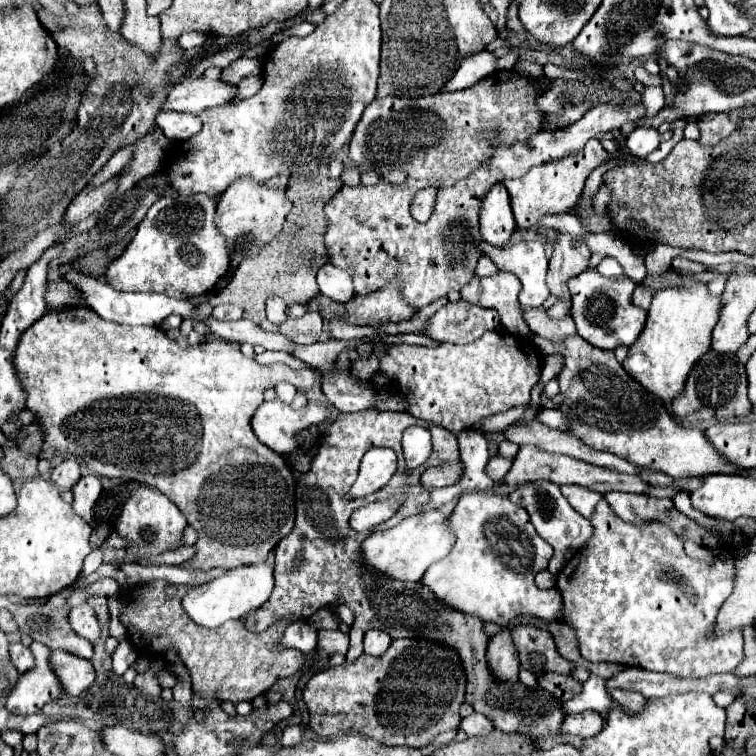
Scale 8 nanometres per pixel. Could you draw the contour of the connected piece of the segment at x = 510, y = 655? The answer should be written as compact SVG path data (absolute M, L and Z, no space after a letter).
M501 628L497 634L491 636L487 648L487 662L491 666L491 672L499 680L511 680L511 682L517 680L519 656L509 628Z

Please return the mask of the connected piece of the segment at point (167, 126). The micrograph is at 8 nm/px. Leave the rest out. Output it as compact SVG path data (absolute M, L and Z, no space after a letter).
M159 112L157 126L163 134L171 140L189 140L201 130L201 122L197 114L183 114L183 112Z

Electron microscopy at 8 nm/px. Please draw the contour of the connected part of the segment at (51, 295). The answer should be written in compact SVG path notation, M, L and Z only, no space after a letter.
M57 280L57 282L49 282L47 290L45 290L45 302L49 308L61 308L69 302L75 302L75 298L71 296L71 292L75 292L75 288L71 284L67 284L65 280Z

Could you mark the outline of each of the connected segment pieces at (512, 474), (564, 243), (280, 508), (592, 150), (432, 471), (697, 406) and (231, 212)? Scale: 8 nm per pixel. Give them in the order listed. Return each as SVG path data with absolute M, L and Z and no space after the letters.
M521 446L511 470L505 476L505 484L509 486L517 486L517 484L525 484L525 482L533 482L533 480L551 480L555 484L579 484L585 486L589 490L595 490L599 494L607 494L613 490L619 492L647 492L651 486L647 482L643 482L637 474L623 474L611 468L601 468L601 466L591 466L587 462L579 462L571 456L563 456L563 454L547 454L545 450L539 450L537 446Z
M559 232L553 256L549 260L549 272L547 272L547 286L551 294L555 294L559 300L569 298L567 280L581 274L589 268L591 252L577 236Z
M71 310L71 312L47 312L41 320L37 320L19 340L19 346L15 350L15 368L17 374L27 390L27 408L37 416L37 422L43 424L45 430L45 442L43 450L49 454L55 452L65 452L73 454L79 460L83 460L89 470L95 476L105 476L105 478L125 478L125 480L137 480L141 484L149 484L165 492L185 514L187 522L191 528L197 532L197 552L191 560L183 562L181 566L187 570L203 570L209 572L213 568L221 570L233 570L243 564L257 564L267 560L269 552L277 546L281 538L285 538L293 530L295 522L295 480L285 464L283 456L271 452L267 446L263 446L253 430L251 430L251 414L261 406L263 402L263 392L271 386L275 386L281 380L293 382L297 390L307 390L315 384L317 376L311 368L305 370L291 370L287 364L275 362L269 366L261 366L255 360L247 358L241 354L239 346L227 340L207 340L197 346L187 346L181 348L175 340L169 340L161 328L149 328L149 326L123 326L123 324L113 324L103 318L99 318L93 310Z
M593 140L593 146L585 146L579 154L559 158L559 160L547 162L543 166L533 166L521 178L501 182L511 196L511 208L513 208L513 216L515 216L517 226L519 228L531 228L537 224L537 220L543 214L569 212L579 200L587 176L607 160L609 160L609 154L605 152L605 148L599 144L599 140Z
M445 462L437 468L429 468L421 474L421 486L425 486L427 490L439 488L439 486L451 486L459 480L461 476L461 464L457 462Z
M709 350L687 376L683 392L673 398L673 414L681 424L695 424L697 420L729 420L747 416L751 402L747 400L747 374L745 366L735 354L719 354Z
M247 176L235 180L219 198L215 224L219 232L227 238L231 266L239 266L245 258L257 254L265 244L269 244L279 232L285 222L285 216L291 210L291 202L287 200L285 190L269 188L261 182L255 182Z

